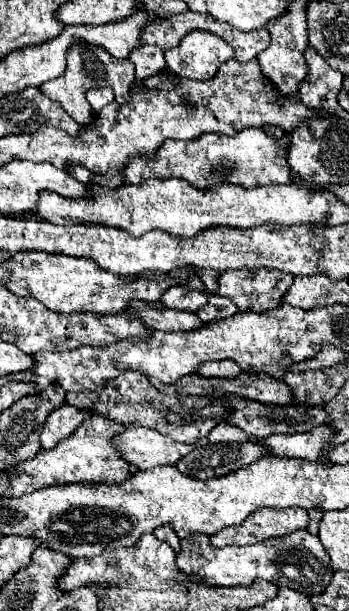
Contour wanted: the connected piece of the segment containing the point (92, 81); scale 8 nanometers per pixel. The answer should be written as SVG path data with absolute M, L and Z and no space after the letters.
M74 45L68 51L68 67L64 75L58 79L46 81L44 85L40 85L40 91L46 97L58 101L74 121L78 121L80 125L90 125L94 121L94 111L86 101L86 91L92 87L110 87L114 91L116 101L124 103L128 101L132 83L134 83L134 65L130 59L124 59L124 61L116 59L106 49L100 49L96 45Z

